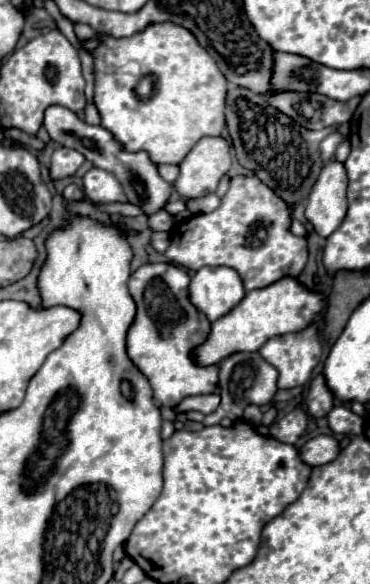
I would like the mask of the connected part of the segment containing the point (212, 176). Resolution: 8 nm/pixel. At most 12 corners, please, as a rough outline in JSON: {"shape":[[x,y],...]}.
{"shape":[[202,137],[174,183],[184,199],[214,193],[230,165],[230,141]]}

